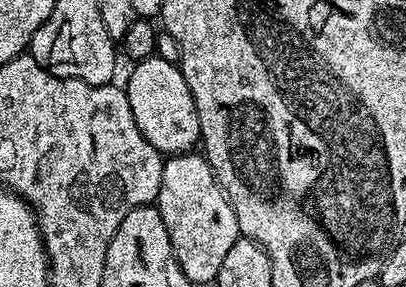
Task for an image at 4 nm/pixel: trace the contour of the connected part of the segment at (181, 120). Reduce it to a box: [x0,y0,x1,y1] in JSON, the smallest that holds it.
[126,55,200,157]

